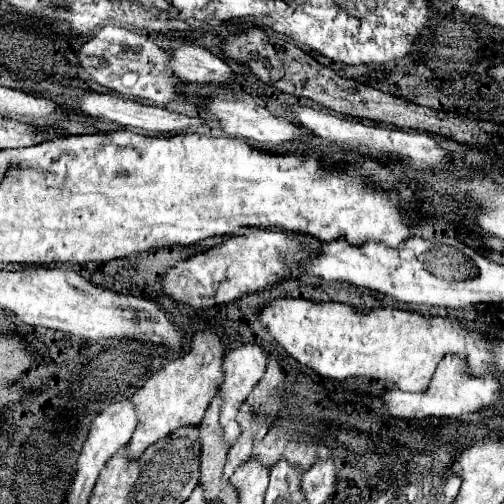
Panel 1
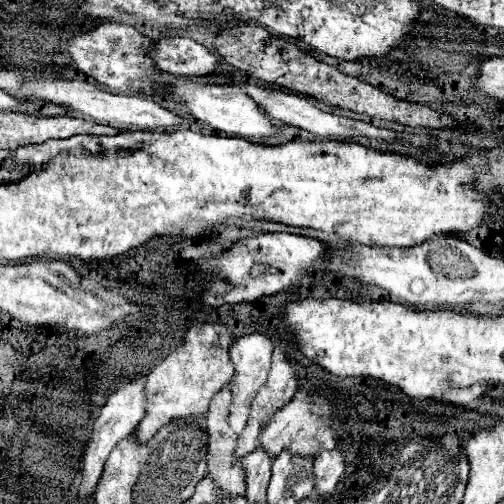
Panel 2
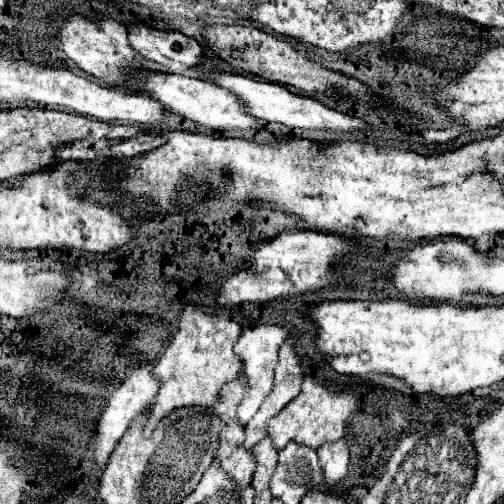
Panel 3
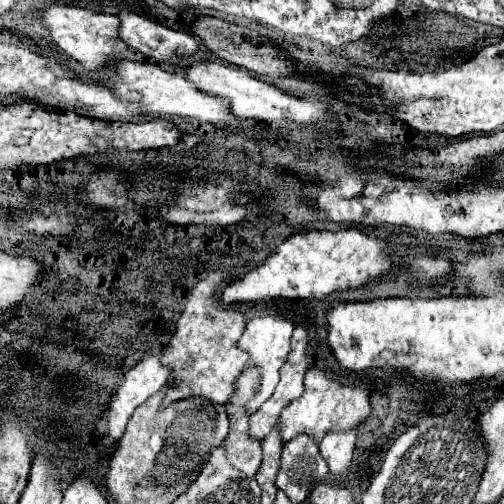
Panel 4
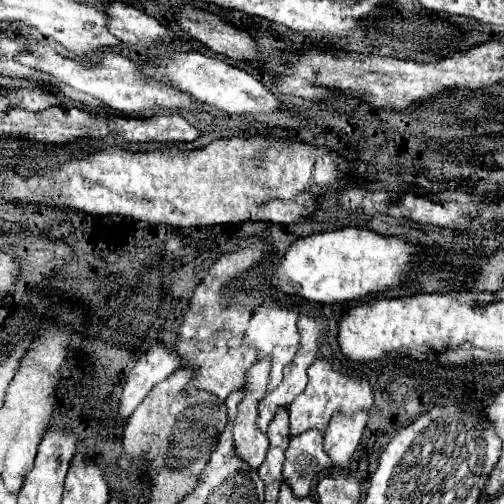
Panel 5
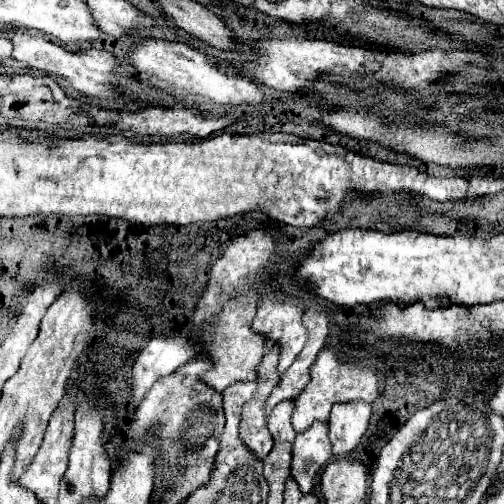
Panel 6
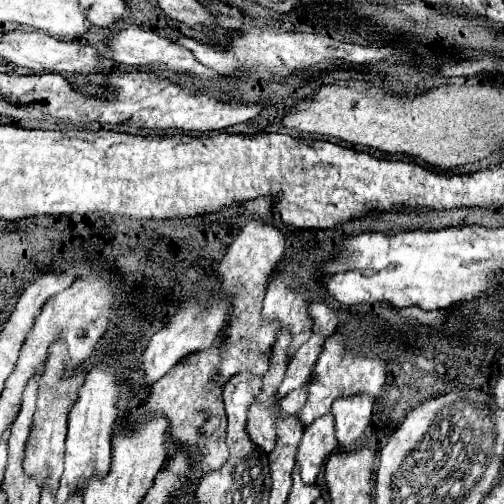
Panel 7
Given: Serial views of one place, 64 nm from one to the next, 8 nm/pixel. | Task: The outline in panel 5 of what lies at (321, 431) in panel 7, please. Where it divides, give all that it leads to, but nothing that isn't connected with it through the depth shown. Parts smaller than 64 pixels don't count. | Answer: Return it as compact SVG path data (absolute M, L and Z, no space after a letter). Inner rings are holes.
M308 430L290 440L284 462L284 478L298 498L310 494L314 478L324 474L332 466L324 450L324 434L320 430Z

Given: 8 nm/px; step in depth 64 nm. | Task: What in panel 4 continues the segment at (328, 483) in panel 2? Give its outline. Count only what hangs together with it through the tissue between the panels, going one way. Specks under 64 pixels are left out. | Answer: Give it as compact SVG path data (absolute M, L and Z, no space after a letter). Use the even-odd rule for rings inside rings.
M352 426L348 430L338 430L338 432L328 432L324 440L320 442L320 454L330 466L332 474L344 474L350 466L354 446L356 446L356 432L358 426Z

